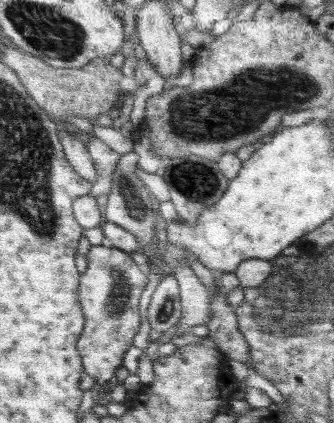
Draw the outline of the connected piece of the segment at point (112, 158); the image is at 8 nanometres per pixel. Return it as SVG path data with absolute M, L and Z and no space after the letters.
M96 137L85 143L96 169L96 180L92 184L90 195L94 199L99 196L108 197L113 184L113 172L116 170L121 153Z

